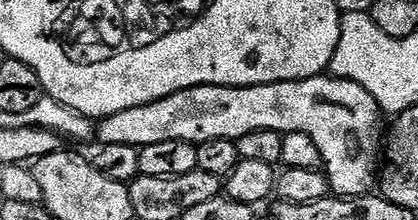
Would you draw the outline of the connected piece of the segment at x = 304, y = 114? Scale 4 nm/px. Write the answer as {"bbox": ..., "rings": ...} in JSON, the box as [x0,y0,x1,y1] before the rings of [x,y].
{"bbox":[95,76,382,198],"rings":[[[321,76],[297,82],[275,82],[265,86],[195,86],[182,92],[174,92],[162,100],[142,104],[138,108],[126,108],[126,112],[114,112],[95,127],[95,137],[103,144],[130,144],[141,148],[150,144],[162,144],[166,140],[186,140],[199,144],[206,140],[246,136],[246,132],[276,130],[279,134],[302,132],[318,144],[322,152],[323,169],[333,195],[342,198],[362,198],[373,193],[378,182],[378,163],[382,158],[382,130],[380,134],[380,106],[358,84],[345,78]]]}

